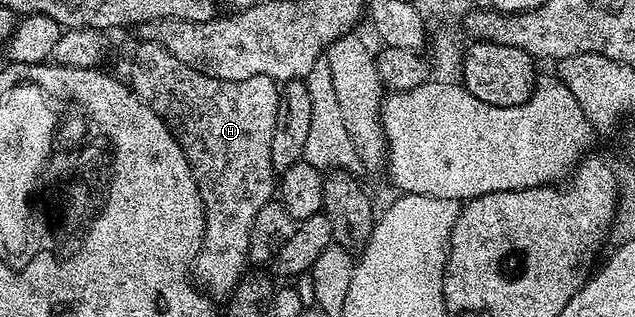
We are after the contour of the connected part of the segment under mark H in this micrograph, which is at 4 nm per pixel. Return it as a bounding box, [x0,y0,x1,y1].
[128,42,279,298]

